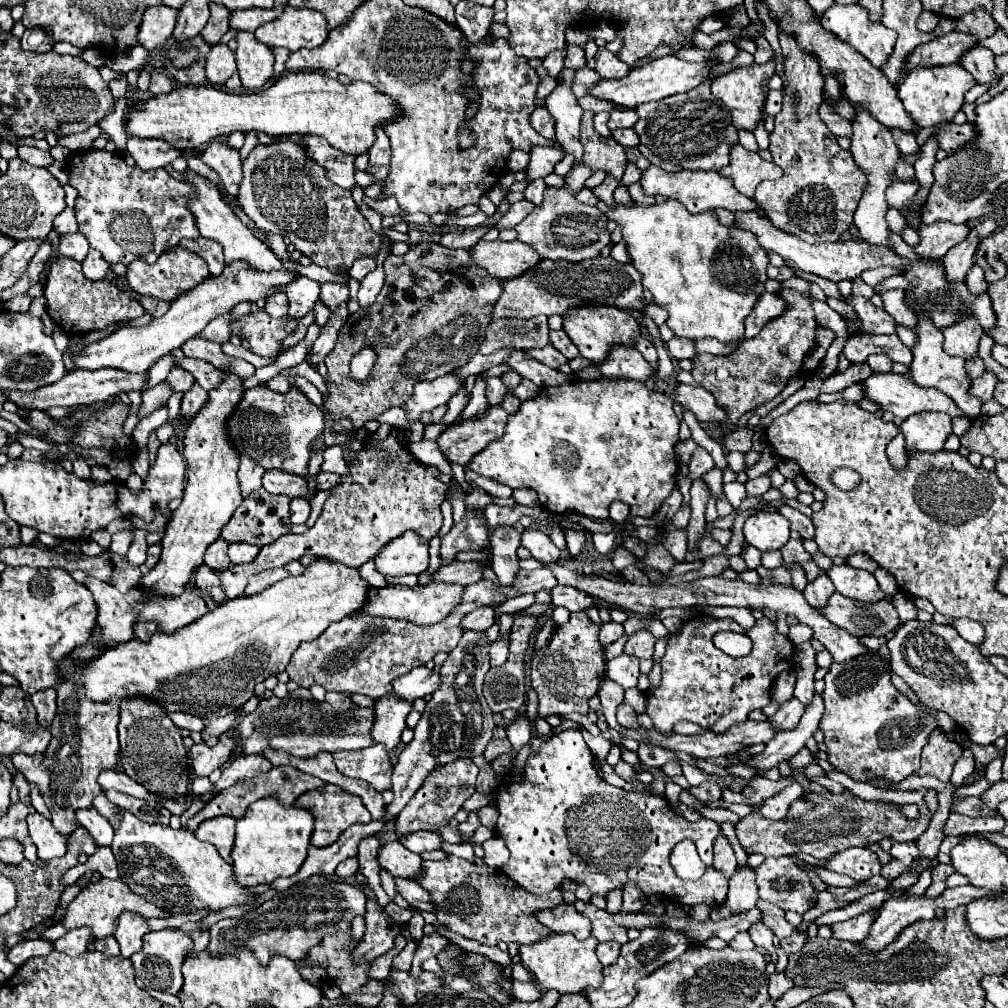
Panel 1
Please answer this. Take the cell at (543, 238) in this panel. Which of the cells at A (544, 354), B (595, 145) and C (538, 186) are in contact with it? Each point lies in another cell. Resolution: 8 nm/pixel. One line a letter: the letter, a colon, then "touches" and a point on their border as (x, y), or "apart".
A: apart
B: touches (587, 167)
C: touches (543, 197)

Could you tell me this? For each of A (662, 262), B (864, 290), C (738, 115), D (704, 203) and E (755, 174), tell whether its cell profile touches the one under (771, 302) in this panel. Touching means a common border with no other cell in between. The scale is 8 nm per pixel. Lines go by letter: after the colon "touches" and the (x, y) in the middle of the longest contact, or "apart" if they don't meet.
A: touches (751, 312)
B: apart
C: apart
D: apart
E: apart

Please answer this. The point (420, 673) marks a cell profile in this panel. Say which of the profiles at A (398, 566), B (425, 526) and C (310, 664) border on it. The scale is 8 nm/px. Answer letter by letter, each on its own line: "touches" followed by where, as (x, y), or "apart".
A: apart
B: apart
C: touches (403, 674)

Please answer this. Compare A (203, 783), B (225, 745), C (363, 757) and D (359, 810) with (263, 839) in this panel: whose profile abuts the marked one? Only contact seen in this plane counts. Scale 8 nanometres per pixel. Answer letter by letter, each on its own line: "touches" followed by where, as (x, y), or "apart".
A: apart
B: apart
C: apart
D: touches (313, 820)

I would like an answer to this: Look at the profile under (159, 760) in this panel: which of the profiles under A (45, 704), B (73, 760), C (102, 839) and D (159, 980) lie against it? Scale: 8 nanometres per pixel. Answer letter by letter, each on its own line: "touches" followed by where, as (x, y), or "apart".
A: apart
B: touches (118, 734)
C: apart
D: apart

